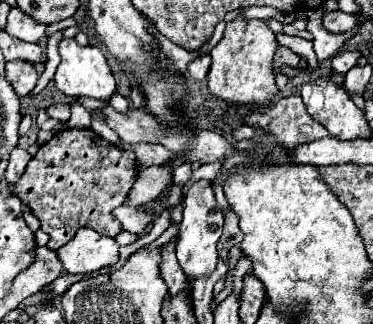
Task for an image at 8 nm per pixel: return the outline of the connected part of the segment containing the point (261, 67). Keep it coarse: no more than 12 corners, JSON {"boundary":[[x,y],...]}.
{"boundary":[[237,17],[213,47],[207,85],[231,103],[267,103],[275,33]]}

